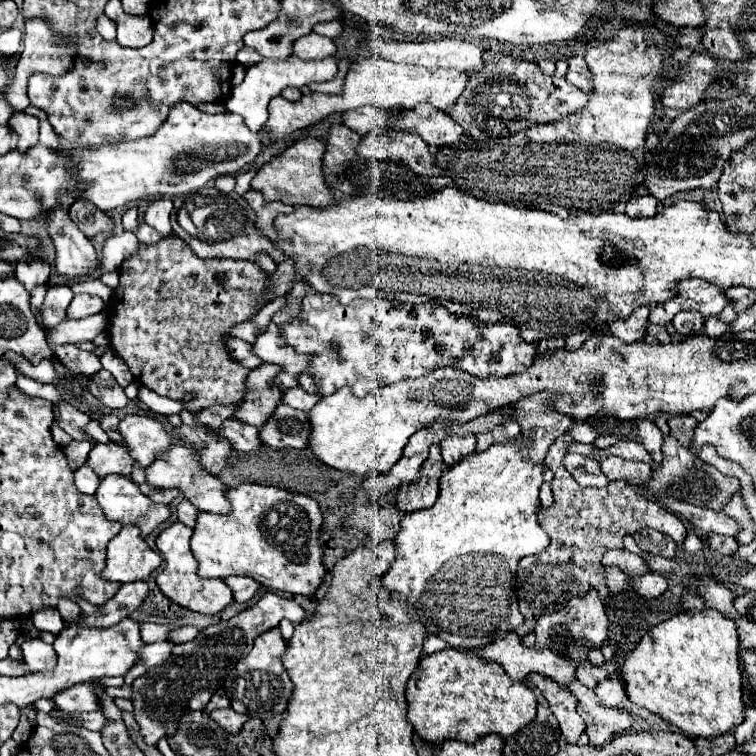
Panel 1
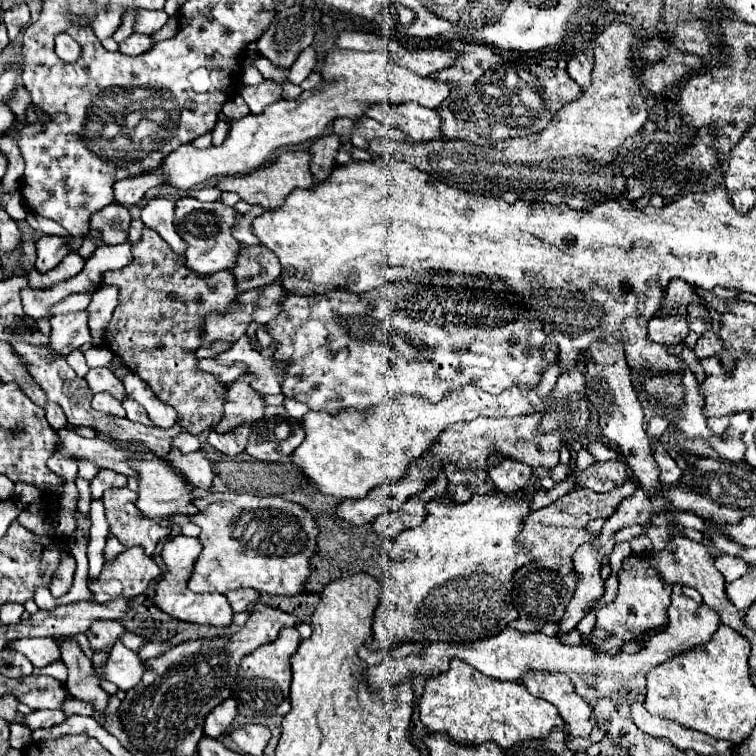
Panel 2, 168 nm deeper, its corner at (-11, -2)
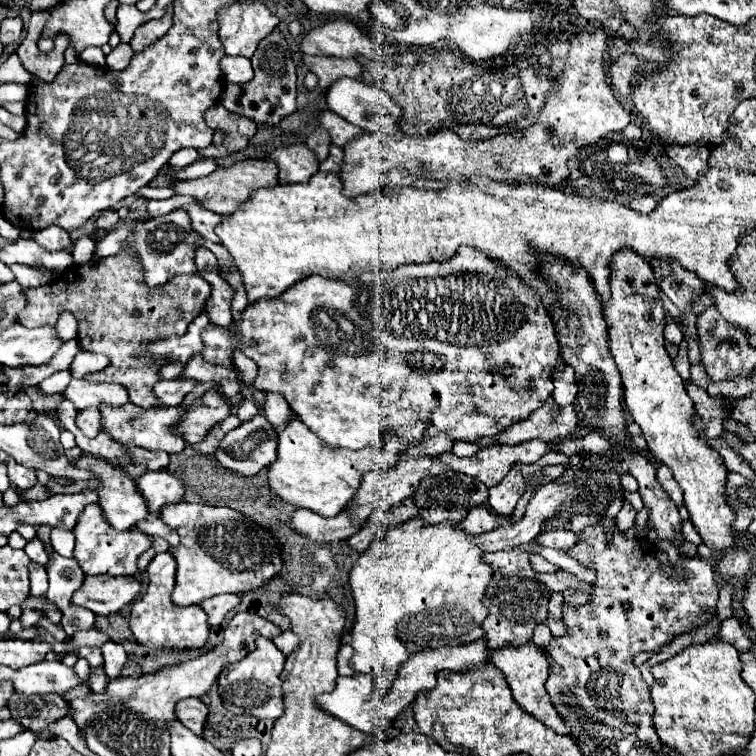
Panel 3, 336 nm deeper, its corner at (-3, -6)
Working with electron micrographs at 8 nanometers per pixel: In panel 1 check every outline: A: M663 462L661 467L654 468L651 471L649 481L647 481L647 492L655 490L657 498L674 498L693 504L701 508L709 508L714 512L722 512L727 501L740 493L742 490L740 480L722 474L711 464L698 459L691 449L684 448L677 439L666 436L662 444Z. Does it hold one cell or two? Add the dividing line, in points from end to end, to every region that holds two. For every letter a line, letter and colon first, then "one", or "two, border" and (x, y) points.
A: one

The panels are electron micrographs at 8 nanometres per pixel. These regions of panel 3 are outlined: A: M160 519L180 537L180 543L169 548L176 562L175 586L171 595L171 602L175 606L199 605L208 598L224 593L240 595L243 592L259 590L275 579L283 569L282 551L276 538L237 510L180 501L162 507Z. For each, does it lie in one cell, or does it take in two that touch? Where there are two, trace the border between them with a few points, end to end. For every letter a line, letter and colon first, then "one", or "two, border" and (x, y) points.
A: one

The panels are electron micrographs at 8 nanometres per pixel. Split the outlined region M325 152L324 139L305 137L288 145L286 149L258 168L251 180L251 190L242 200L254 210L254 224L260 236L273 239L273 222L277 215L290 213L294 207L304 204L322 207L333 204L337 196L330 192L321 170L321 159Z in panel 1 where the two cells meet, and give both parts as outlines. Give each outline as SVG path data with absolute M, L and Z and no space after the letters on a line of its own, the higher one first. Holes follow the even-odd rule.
M305 137L288 145L286 149L258 168L251 180L251 190L263 195L265 202L282 202L297 207L304 204L322 207L333 204L337 196L330 192L321 170L321 159L325 152L324 139Z
M254 190L245 192L242 200L254 210L254 224L260 236L273 239L273 222L277 215L290 213L294 209L290 205L282 202L265 202L263 195Z

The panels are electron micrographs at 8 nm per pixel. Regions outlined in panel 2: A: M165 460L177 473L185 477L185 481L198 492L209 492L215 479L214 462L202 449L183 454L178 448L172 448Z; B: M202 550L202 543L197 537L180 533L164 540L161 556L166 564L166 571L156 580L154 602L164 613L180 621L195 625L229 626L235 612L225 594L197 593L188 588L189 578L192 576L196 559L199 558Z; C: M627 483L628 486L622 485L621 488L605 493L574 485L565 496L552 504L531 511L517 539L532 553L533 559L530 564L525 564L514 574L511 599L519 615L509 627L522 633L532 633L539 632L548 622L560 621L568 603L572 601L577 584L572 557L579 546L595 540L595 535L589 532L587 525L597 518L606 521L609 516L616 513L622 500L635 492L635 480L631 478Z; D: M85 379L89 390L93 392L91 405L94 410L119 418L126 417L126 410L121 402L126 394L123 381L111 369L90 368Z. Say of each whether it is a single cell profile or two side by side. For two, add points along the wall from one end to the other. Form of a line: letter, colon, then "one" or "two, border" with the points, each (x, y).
A: one
B: one
C: one
D: two, border (93, 393), (104, 390), (120, 401)

